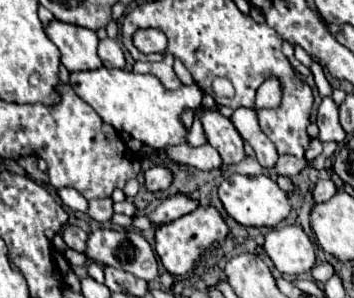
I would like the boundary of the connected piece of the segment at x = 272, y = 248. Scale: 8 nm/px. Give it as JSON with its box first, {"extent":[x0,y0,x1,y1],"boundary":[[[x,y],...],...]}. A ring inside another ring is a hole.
{"extent":[263,225,315,275],"boundary":[[[299,225],[271,229],[263,249],[283,275],[301,275],[315,265],[315,245]]]}

